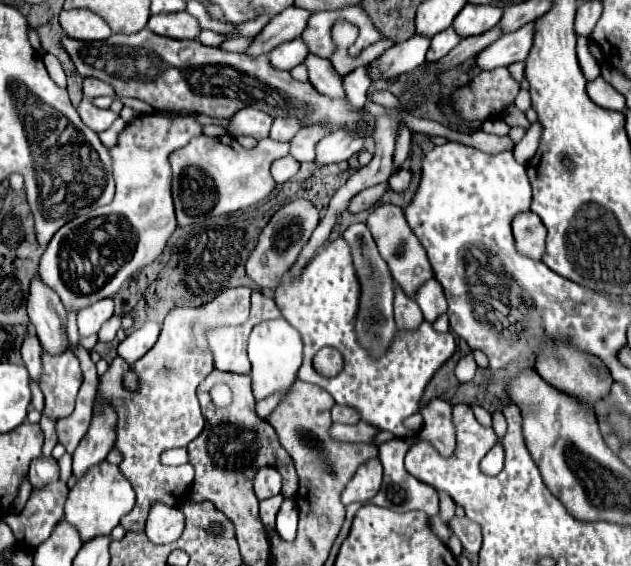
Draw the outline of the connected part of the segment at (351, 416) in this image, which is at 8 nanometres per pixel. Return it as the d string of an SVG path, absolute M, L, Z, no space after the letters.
M334 406L332 408L332 420L334 422L340 422L340 424L358 424L360 422L360 416L356 410L348 408L348 406Z

